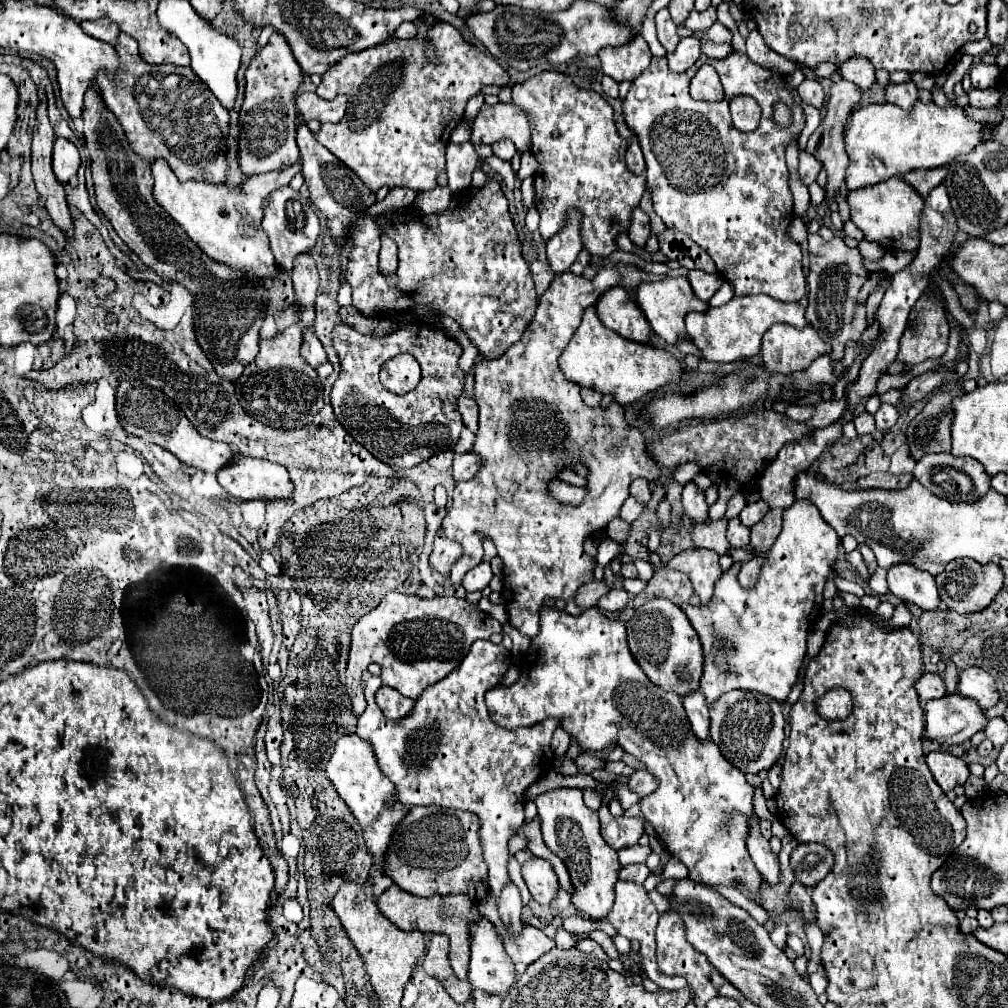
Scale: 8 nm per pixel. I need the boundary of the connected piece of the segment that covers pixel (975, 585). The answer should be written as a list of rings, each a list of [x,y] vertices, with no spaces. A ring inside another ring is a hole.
[[[962,558],[962,560],[954,560],[950,562],[944,572],[940,572],[936,576],[936,584],[938,584],[938,592],[940,592],[940,600],[956,610],[958,614],[972,614],[972,612],[980,612],[984,610],[992,600],[994,596],[1002,590],[1002,582],[1004,582],[1004,574],[1000,570],[998,564],[978,564],[970,558]]]

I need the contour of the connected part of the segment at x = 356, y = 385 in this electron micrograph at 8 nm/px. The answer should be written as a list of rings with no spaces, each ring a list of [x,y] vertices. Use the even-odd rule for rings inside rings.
[[[344,322],[334,326],[332,342],[342,370],[332,386],[330,402],[338,422],[358,444],[384,464],[398,468],[412,468],[438,452],[454,450],[464,426],[456,408],[456,400],[464,392],[464,372],[458,366],[462,346],[458,342],[420,324],[408,324],[390,336],[374,338],[356,332]],[[398,352],[412,354],[422,366],[420,384],[404,396],[384,390],[378,378],[382,364]]]

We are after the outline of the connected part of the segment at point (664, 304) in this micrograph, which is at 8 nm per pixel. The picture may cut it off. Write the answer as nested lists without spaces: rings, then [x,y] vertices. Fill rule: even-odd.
[[[668,276],[658,282],[640,284],[636,290],[636,302],[644,310],[648,322],[652,326],[652,332],[658,334],[660,338],[664,338],[666,344],[670,344],[670,346],[676,346],[678,340],[690,340],[690,336],[686,334],[686,328],[684,328],[684,318],[688,312],[704,314],[710,308],[708,302],[702,302],[700,298],[696,298],[690,282],[684,276]]]

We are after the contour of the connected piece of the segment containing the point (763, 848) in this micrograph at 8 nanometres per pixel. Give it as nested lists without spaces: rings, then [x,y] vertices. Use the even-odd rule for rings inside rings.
[[[754,816],[748,826],[748,836],[746,836],[746,850],[758,868],[758,872],[768,880],[768,884],[776,884],[780,870],[778,870],[778,856],[772,854],[768,840],[760,832],[760,820]]]

